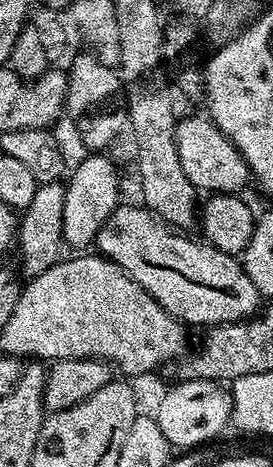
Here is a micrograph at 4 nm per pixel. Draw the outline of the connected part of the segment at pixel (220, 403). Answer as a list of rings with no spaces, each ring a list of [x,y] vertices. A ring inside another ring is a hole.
[[[184,380],[175,385],[159,400],[159,409],[153,412],[161,426],[161,434],[179,450],[203,446],[223,427],[231,424],[231,394],[222,383],[213,380]]]

